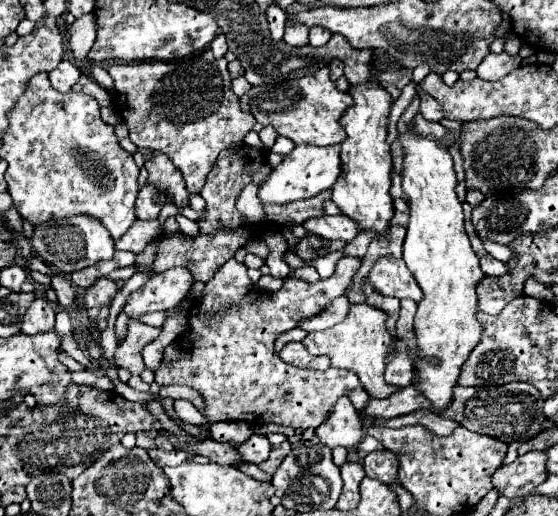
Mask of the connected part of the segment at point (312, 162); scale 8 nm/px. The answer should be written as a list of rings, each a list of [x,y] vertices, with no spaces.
[[[296,146],[284,158],[284,162],[272,170],[270,178],[264,182],[258,196],[260,196],[262,204],[288,204],[294,200],[312,198],[312,196],[332,188],[332,184],[336,182],[340,172],[342,172],[340,170],[340,146],[326,146],[326,148]]]

